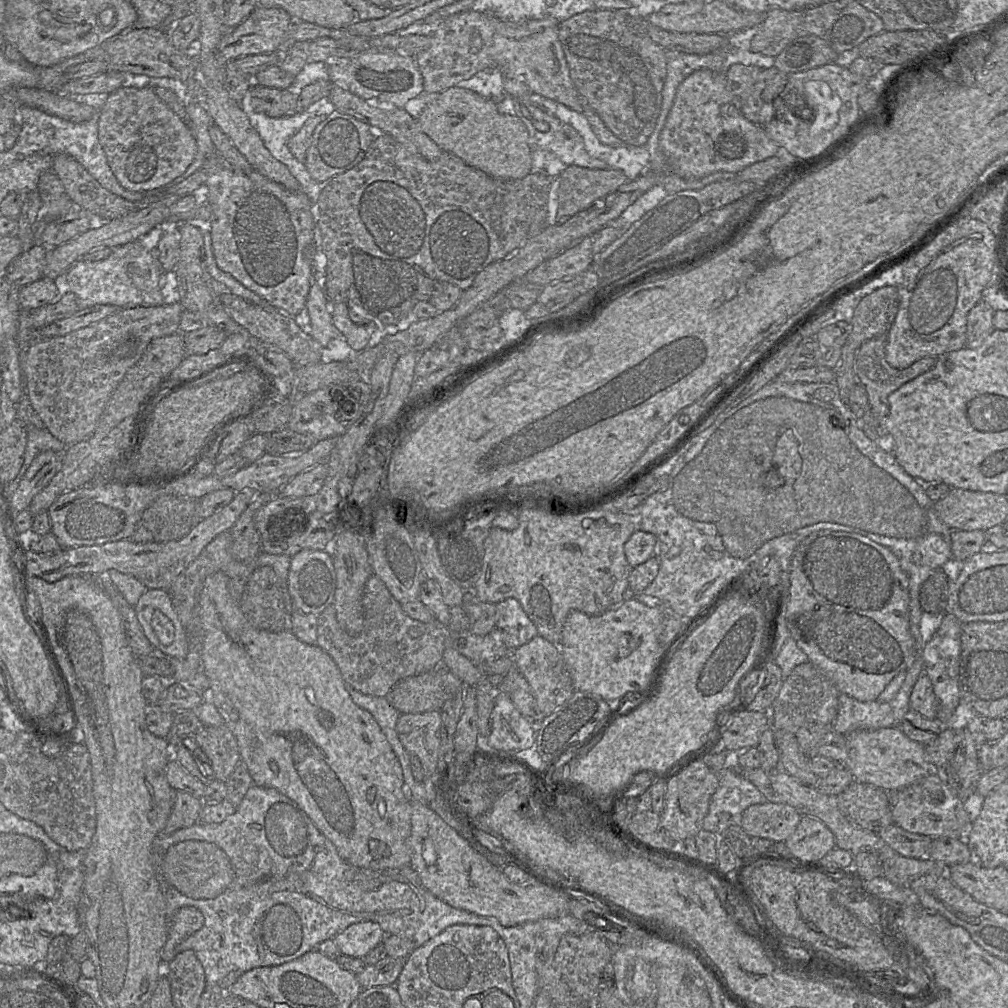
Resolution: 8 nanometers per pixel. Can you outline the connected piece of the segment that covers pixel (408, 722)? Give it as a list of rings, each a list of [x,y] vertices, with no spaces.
[[[439,710],[401,714],[397,721],[398,737],[407,753],[420,760],[425,779],[438,772],[441,721]]]

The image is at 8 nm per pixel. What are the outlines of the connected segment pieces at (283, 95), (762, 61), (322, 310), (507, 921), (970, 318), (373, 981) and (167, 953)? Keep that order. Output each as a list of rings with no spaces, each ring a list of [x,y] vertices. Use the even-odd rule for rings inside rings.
[[[252,84],[250,88],[250,107],[257,113],[278,118],[291,116],[300,110],[298,96],[287,89],[270,88]]]
[[[758,26],[735,31],[728,35],[730,42],[730,65],[741,63],[758,68],[774,67],[775,58],[751,51],[751,41],[757,33]]]
[[[314,270],[306,309],[310,315],[312,337],[324,348],[332,338],[339,334],[339,331],[332,321],[329,300],[314,280]]]
[[[411,800],[411,862],[422,886],[434,896],[451,905],[480,916],[495,917],[505,927],[517,926],[543,918],[557,918],[569,914],[570,895],[540,881],[515,884],[507,879],[502,868],[494,866],[484,855],[475,850],[454,828],[435,811],[421,802]]]
[[[981,298],[967,315],[965,347],[979,346],[994,330],[993,315],[993,308]]]
[[[385,957],[374,965],[366,965],[357,976],[363,989],[376,986],[395,986],[405,965],[405,959]]]
[[[184,906],[172,916],[167,931],[167,939],[161,952],[164,964],[170,963],[177,954],[177,946],[204,924],[202,913],[195,907]]]

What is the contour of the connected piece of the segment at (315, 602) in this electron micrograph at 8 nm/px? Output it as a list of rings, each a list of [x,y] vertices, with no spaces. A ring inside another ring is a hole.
[[[304,549],[291,558],[288,590],[294,610],[319,615],[333,604],[336,590],[336,573],[332,557],[325,551]]]

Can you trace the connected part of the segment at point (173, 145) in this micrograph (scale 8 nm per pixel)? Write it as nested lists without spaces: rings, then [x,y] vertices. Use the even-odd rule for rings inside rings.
[[[153,86],[121,87],[107,96],[99,110],[98,136],[108,164],[119,183],[130,191],[154,190],[182,175],[193,161],[196,140],[186,121],[174,113],[155,93]]]

